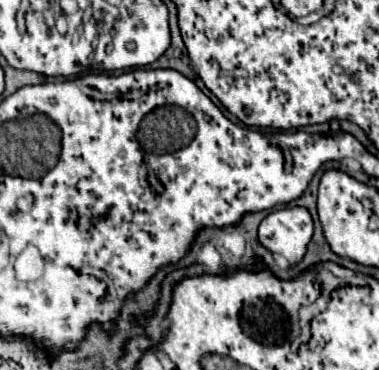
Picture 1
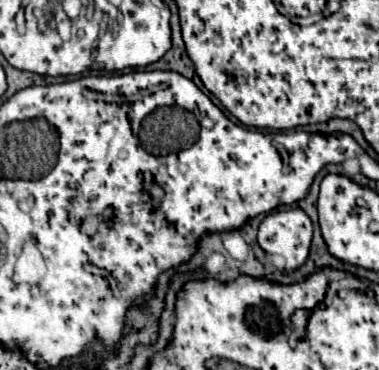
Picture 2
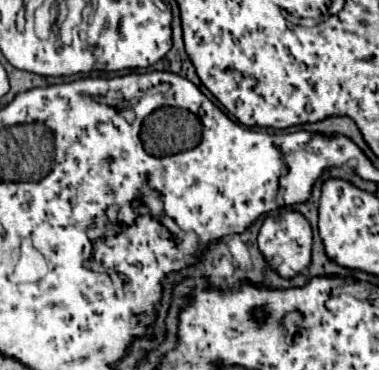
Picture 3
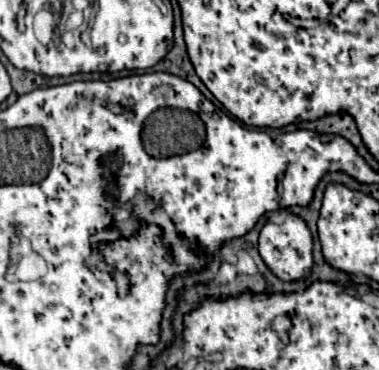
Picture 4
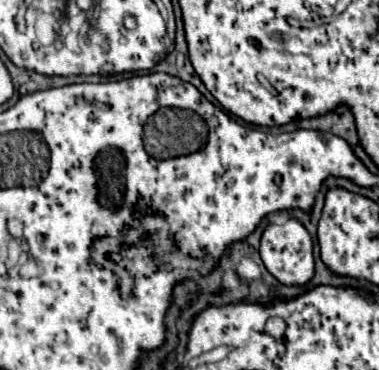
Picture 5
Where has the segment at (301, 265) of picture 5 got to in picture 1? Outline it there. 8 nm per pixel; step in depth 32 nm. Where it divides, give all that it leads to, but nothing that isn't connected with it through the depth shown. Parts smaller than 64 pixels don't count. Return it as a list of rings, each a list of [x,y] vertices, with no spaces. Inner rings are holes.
[[[302,206],[270,212],[258,228],[260,242],[274,254],[282,254],[296,264],[312,238],[312,216]]]

